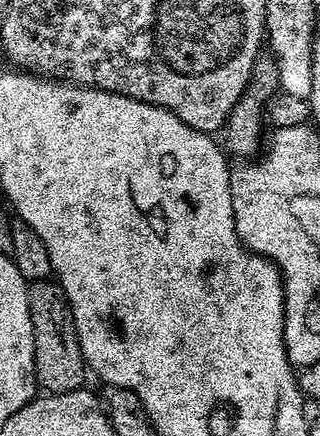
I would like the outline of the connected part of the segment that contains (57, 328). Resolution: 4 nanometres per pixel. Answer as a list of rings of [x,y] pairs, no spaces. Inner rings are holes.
[[[50,278],[36,279],[27,288],[29,317],[33,321],[35,342],[35,381],[44,392],[56,395],[80,390],[89,376],[89,368],[77,337],[71,303],[59,288],[58,282]]]

